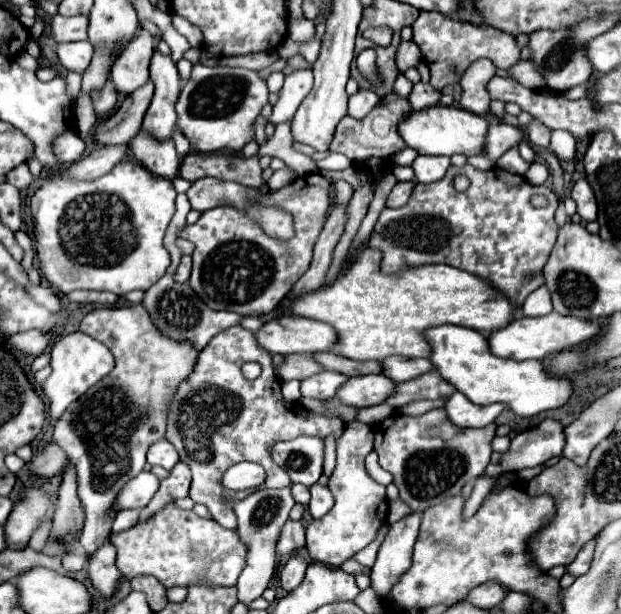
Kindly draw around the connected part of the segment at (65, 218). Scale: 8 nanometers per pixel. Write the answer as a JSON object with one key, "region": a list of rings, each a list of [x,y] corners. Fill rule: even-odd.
{"region":[[[120,162],[108,174],[92,182],[66,178],[44,182],[30,200],[40,272],[50,282],[52,290],[60,294],[72,290],[108,290],[118,296],[130,290],[146,292],[170,266],[170,256],[162,246],[162,238],[174,214],[174,198],[176,190],[172,182],[152,176],[136,162]]]}

